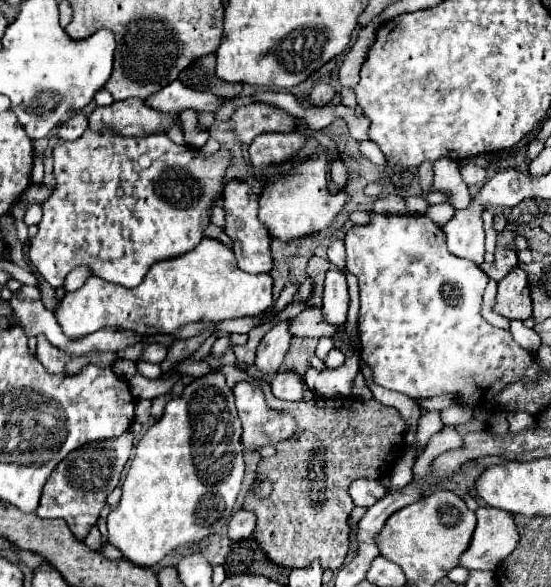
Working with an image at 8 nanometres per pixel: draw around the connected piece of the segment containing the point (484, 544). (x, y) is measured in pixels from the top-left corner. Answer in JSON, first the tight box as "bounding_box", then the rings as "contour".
{"bounding_box":[459,506,519,570],"contour":[[[489,506],[479,508],[475,514],[477,528],[469,548],[459,558],[459,566],[469,570],[495,570],[519,542],[513,516]]]}

